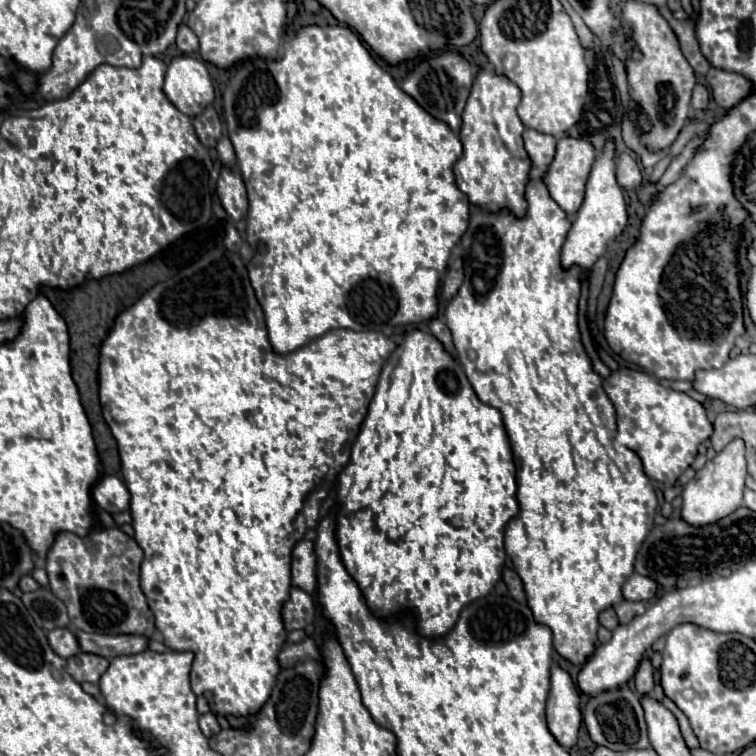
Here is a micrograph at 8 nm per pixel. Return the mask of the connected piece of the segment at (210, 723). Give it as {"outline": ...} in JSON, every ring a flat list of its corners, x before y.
{"outline":[[212,712,200,716,200,730,202,730,204,736,208,736,208,738,220,732,220,724,218,724,218,720,216,720,216,716,214,716]]}

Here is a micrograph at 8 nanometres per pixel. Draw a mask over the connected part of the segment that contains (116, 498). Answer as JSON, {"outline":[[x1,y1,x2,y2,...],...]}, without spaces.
{"outline":[[104,476,92,486,92,498,98,508,116,514,130,506,130,492,118,476]]}

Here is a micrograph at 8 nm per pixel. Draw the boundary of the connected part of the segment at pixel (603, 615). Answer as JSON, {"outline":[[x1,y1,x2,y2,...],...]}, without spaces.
{"outline":[[608,608,608,610,602,610,602,612,598,614,598,622,600,622,604,628,608,628,608,630,614,630,614,628,618,626,616,612,614,612,612,608]]}

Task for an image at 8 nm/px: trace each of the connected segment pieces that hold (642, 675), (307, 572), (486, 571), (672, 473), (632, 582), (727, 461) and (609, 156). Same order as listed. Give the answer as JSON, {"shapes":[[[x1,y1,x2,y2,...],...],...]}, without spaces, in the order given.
{"shapes":[[[644,658,640,662,634,680,636,680,638,694,648,694,654,688,654,668,652,668,652,662,648,658]],[[300,540,292,552,292,586,314,594,314,544,310,540]],[[412,330,406,332,402,342,394,348,386,364,382,366,382,374,376,386,376,394,370,400,368,414,360,426,358,438,352,446,352,456,348,466,338,474,338,496,336,502,340,506,338,518,338,544,340,556,348,570,348,574,358,582,360,590,366,596,366,602,372,612,382,612,382,618,388,618,402,608,414,608,418,632,424,636,444,636,458,620,460,610,476,598,486,596,502,574,502,566,506,560,504,550,504,528,512,516,518,514,516,502,516,466,512,460,512,450,508,444,508,436,502,424,502,414,496,408,480,402,474,388,470,386,462,364,444,348,444,344,428,332]],[[620,368,608,380,604,380,604,390,618,412,618,438,624,438,624,444,642,458,644,472,652,480,672,484,674,478,678,478,678,474,682,474,692,464,692,460,696,458,698,446,712,436,712,424,700,402,696,402,694,398,690,398,684,392,676,392,676,390,660,386,646,372]],[[632,574,622,586,622,596,630,602,652,600,656,596,656,582,650,582,650,578,642,578,640,574]],[[734,438,726,444,722,452,718,452,712,460,704,464,702,470,696,472,696,476,684,486,682,498,682,518,690,522,692,526,704,526,710,522,718,522,718,518,724,518,726,514,732,514,742,506,742,492,744,492,744,480,746,480,746,460,744,460,744,440]],[[608,142,604,148,604,156,596,160,596,164,588,176,586,198,576,214,576,220,572,222,572,228,568,230,566,242,562,246,562,266,564,268,578,264,584,272,590,270,594,266,594,262,604,254,606,242,616,238,624,230,628,216,626,216,626,202,622,196,624,196,622,188,618,186,616,176,614,176,614,144]]]}

